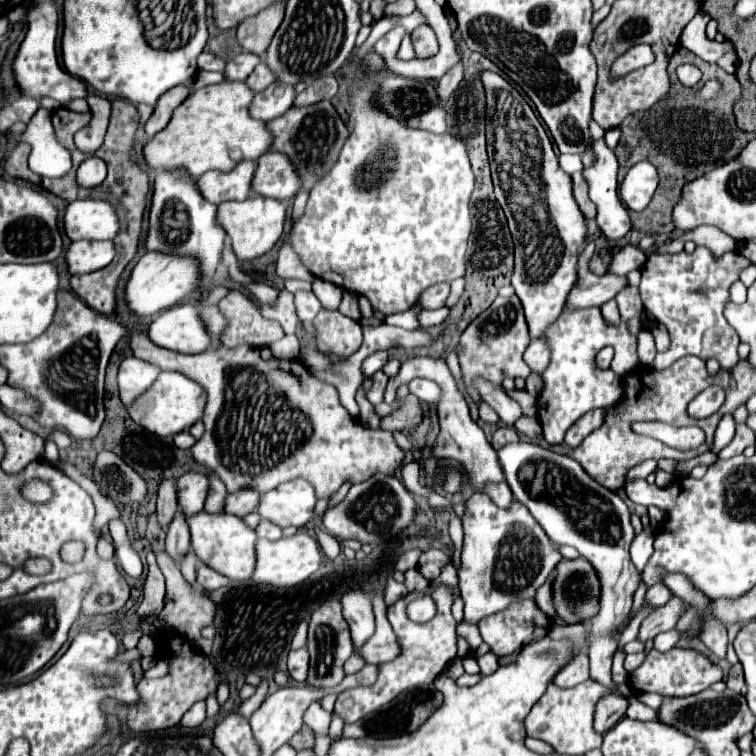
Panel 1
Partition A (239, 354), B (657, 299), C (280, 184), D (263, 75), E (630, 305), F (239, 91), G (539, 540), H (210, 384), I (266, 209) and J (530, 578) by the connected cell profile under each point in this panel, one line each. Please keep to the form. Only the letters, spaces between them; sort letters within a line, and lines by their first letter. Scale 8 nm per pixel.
A H
B
C
D
E
F
G J
I

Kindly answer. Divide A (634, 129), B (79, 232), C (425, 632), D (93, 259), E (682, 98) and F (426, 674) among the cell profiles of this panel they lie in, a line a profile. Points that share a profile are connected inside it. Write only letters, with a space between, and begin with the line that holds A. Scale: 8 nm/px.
A E
B
C F
D

